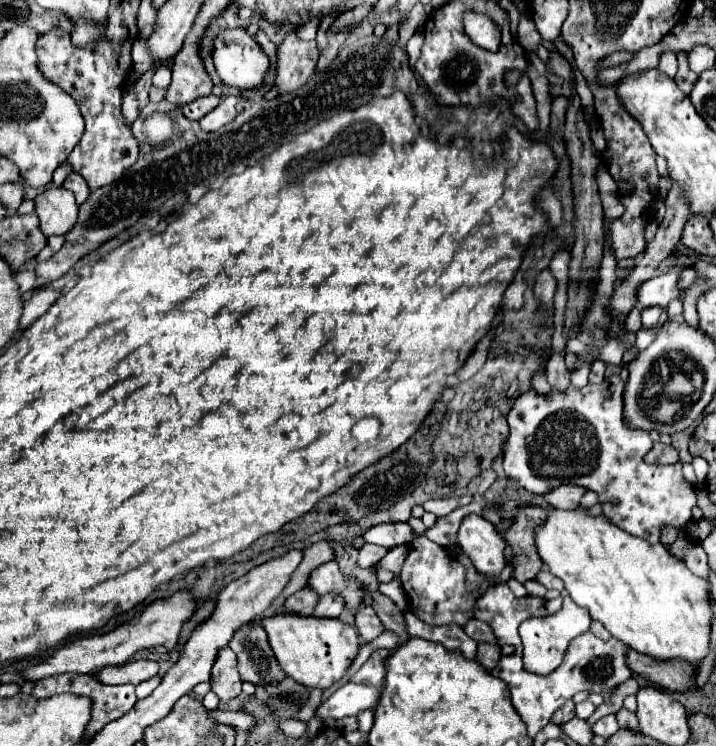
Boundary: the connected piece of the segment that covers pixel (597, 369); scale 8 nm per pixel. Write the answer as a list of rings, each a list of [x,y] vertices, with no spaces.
[[[602,360],[594,362],[594,366],[590,368],[590,378],[588,378],[590,384],[598,384],[598,382],[602,382],[604,376],[606,376],[606,364],[604,364]]]

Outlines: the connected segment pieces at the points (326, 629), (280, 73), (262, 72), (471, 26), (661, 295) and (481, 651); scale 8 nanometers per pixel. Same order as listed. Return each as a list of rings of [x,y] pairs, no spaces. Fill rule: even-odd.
[[[276,614],[272,618],[266,618],[262,626],[268,632],[270,646],[282,670],[306,688],[328,690],[348,672],[360,650],[356,628],[334,618],[298,618],[296,614]]]
[[[292,30],[282,44],[278,46],[278,70],[276,70],[276,88],[280,94],[296,90],[308,82],[316,72],[318,64],[318,44],[316,40],[300,40]]]
[[[244,28],[224,30],[220,34],[220,38],[216,40],[216,48],[214,48],[212,58],[214,58],[214,66],[216,66],[216,72],[222,78],[222,82],[226,86],[232,86],[238,90],[260,90],[264,84],[266,72],[270,68],[268,56],[264,54],[264,50],[256,42],[256,38],[250,36]]]
[[[468,10],[464,14],[464,32],[476,46],[484,50],[496,52],[500,46],[500,28],[486,14]]]
[[[672,270],[650,278],[650,282],[644,282],[642,290],[638,290],[640,306],[668,306],[672,300],[680,300],[682,290],[678,288],[678,278],[678,270]]]
[[[480,642],[478,644],[478,662],[486,668],[486,670],[492,670],[498,660],[500,660],[500,646],[498,644],[490,644],[490,642]]]

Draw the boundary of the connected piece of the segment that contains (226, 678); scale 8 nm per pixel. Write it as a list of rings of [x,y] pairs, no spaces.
[[[226,648],[218,654],[212,668],[212,692],[220,700],[232,700],[242,692],[242,680],[236,670],[236,654]]]

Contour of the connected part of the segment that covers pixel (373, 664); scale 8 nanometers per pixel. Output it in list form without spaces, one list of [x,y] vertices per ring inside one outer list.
[[[376,650],[368,662],[352,676],[354,682],[362,682],[362,684],[376,684],[382,686],[384,684],[384,676],[386,676],[386,658],[390,656],[390,650]]]

